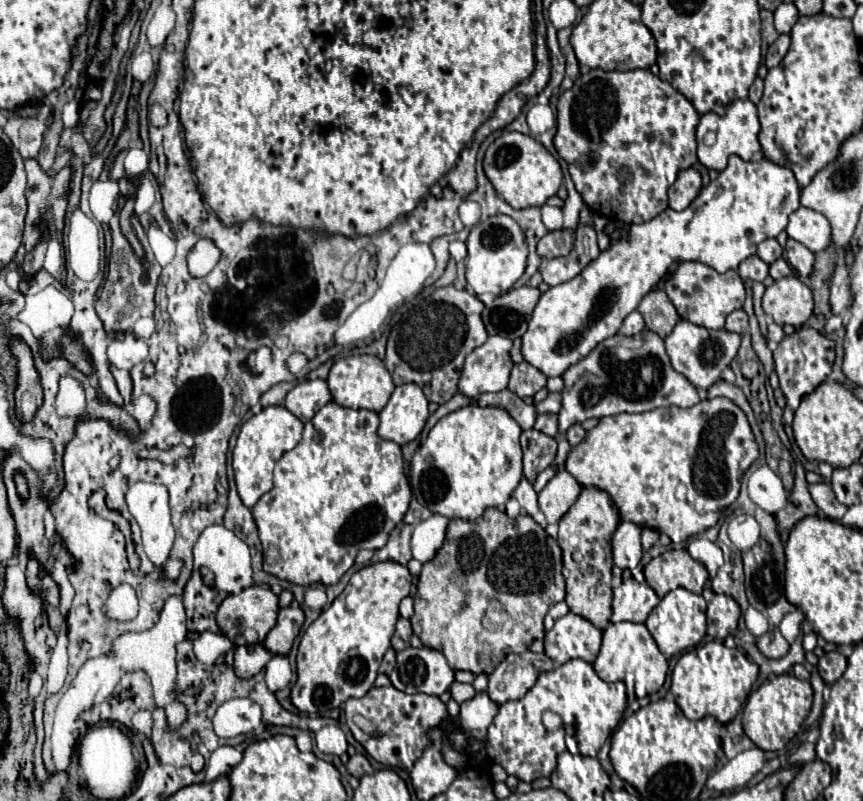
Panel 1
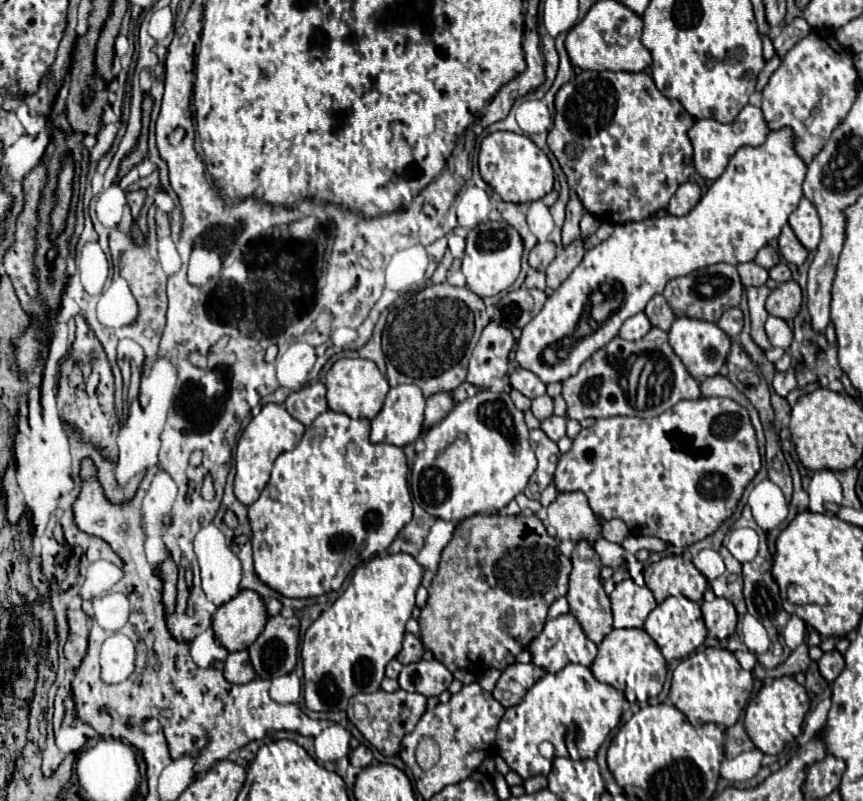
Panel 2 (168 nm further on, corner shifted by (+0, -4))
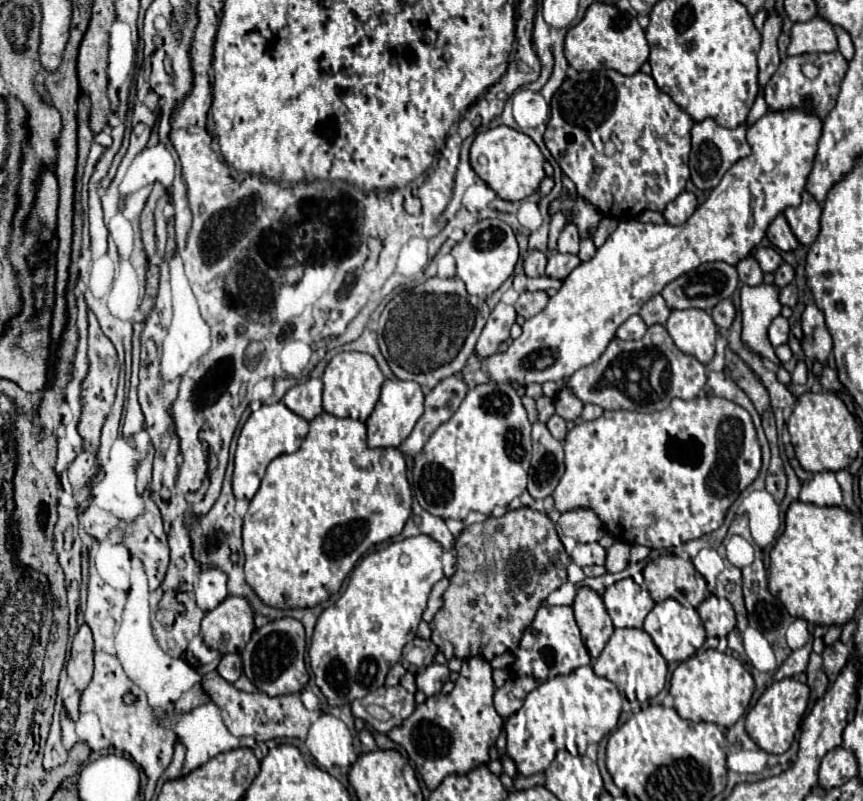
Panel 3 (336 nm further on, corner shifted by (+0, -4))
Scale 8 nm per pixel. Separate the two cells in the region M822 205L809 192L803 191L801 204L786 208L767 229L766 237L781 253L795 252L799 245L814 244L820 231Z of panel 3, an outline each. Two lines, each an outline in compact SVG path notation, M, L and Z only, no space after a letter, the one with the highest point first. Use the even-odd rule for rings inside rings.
M803 191L801 204L786 208L782 214L800 245L810 247L814 244L820 231L822 205L819 205L809 192Z
M782 213L769 225L766 237L773 244L772 247L778 249L781 253L795 252L800 245Z

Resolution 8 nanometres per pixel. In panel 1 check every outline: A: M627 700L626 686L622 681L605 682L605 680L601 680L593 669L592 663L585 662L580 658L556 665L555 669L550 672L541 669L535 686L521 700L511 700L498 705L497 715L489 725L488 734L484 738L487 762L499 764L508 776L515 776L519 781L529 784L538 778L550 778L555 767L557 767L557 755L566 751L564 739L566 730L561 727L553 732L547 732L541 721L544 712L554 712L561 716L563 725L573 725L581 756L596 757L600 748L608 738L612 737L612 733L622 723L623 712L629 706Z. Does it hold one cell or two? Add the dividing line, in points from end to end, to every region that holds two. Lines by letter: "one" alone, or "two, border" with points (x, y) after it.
A: one

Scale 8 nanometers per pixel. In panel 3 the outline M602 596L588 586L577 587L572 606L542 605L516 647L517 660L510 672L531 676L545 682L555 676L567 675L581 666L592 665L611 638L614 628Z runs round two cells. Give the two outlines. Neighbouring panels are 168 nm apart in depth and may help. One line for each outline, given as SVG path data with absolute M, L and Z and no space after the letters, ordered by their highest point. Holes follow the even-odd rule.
M588 586L577 587L572 607L583 643L591 659L596 659L616 630L611 623L602 596Z
M542 605L516 647L517 660L510 672L518 676L531 676L545 682L555 676L567 675L581 666L592 665L592 659L583 643L572 606Z

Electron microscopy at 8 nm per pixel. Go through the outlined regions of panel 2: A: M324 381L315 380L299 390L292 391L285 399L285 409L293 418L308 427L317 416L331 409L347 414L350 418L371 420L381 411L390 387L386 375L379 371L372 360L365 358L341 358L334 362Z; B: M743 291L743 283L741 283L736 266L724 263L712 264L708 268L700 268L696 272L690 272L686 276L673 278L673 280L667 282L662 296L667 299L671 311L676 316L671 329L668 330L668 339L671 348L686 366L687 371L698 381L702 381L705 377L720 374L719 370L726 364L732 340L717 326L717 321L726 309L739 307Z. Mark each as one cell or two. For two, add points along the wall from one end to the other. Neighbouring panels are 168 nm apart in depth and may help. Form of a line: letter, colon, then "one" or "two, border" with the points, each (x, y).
A: two, border (324, 381), (325, 399), (328, 408)
B: two, border (676, 317), (686, 315), (716, 323)

